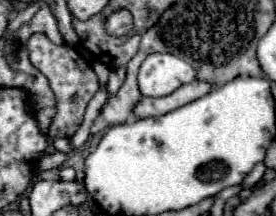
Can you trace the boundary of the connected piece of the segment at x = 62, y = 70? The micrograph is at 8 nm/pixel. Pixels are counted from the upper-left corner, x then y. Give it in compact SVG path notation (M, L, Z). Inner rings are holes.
M35 33L31 39L29 39L29 61L35 69L39 69L51 83L51 89L57 97L57 115L55 115L55 121L51 123L51 129L49 129L49 137L71 137L81 119L83 119L83 113L85 113L85 107L89 103L89 99L97 93L99 85L97 85L97 77L91 69L91 65L81 59L81 55L73 49L73 47L67 47L67 45L53 45L45 35L39 35Z

